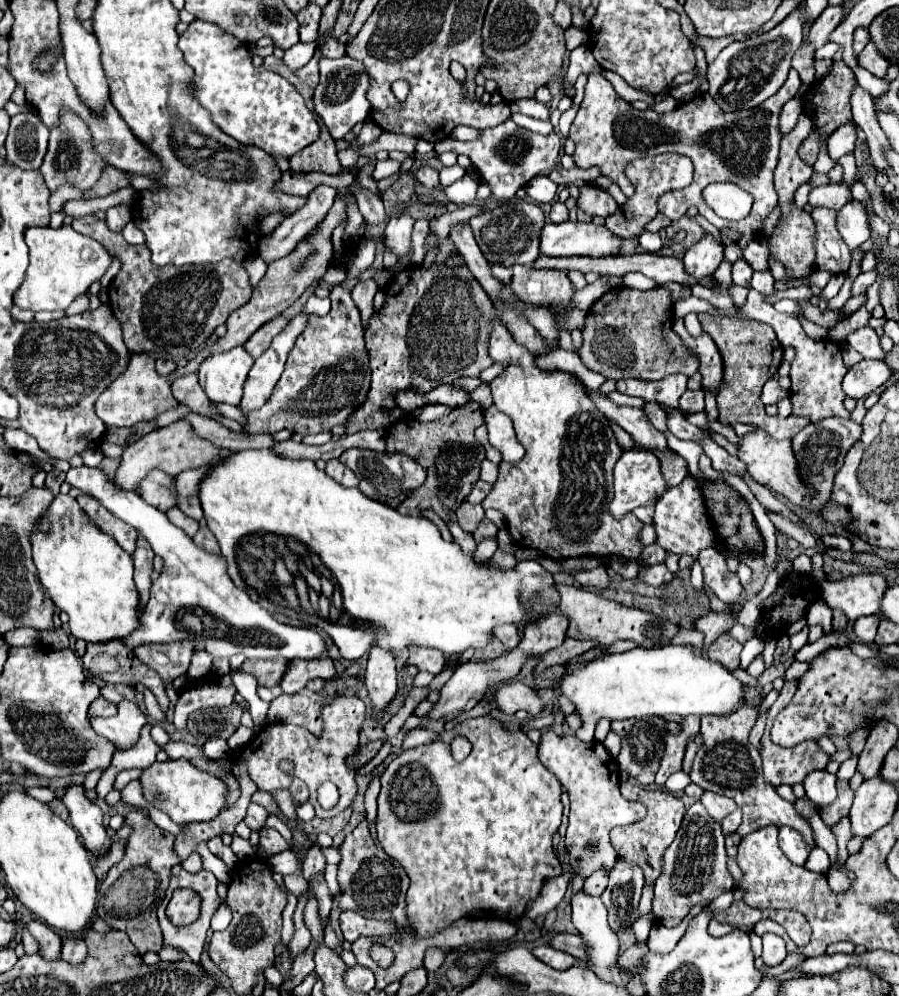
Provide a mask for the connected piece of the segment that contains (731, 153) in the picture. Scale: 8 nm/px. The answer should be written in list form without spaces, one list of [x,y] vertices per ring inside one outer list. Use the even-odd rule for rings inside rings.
[[[789,71],[785,85],[771,99],[767,99],[765,103],[751,111],[725,113],[715,105],[713,99],[709,99],[707,93],[703,93],[701,97],[681,103],[675,111],[659,115],[653,109],[647,111],[633,109],[629,103],[617,97],[611,83],[601,73],[591,73],[585,85],[585,99],[569,131],[569,139],[573,139],[577,145],[573,159],[581,169],[593,165],[601,167],[603,175],[617,183],[627,197],[631,197],[635,193],[635,187],[627,179],[625,167],[633,159],[653,157],[659,153],[687,155],[695,165],[693,183],[687,189],[663,193],[657,201],[659,211],[667,215],[671,221],[677,221],[687,213],[689,207],[697,207],[699,215],[703,215],[719,231],[729,229],[739,233],[741,239],[737,241],[737,245],[745,249],[751,241],[763,237],[763,221],[777,207],[773,171],[779,157],[779,143],[783,139],[783,133],[779,129],[779,113],[781,107],[795,97],[799,85],[801,85],[799,73]],[[729,181],[745,189],[755,199],[751,213],[737,223],[729,223],[721,217],[715,217],[715,213],[709,207],[705,207],[705,201],[701,197],[701,189],[705,189],[707,185]]]

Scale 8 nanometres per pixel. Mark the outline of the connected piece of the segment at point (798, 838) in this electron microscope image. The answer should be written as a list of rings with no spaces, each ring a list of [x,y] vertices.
[[[781,827],[779,829],[779,843],[783,853],[789,857],[789,861],[793,861],[795,865],[805,865],[811,847],[807,845],[807,841],[803,839],[803,835],[791,827]]]

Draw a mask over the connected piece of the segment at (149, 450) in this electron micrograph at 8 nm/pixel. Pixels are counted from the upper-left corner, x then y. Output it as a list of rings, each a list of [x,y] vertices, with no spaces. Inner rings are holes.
[[[181,419],[175,421],[167,427],[155,429],[151,433],[147,433],[143,439],[139,439],[135,445],[127,447],[123,457],[121,457],[121,467],[115,475],[115,483],[123,483],[123,487],[127,489],[135,489],[137,483],[147,475],[147,471],[151,469],[161,469],[171,477],[177,477],[181,471],[187,469],[197,469],[207,465],[209,461],[213,461],[213,457],[217,457],[221,451],[221,447],[209,443],[207,439],[201,439],[193,427],[189,425],[189,421]]]

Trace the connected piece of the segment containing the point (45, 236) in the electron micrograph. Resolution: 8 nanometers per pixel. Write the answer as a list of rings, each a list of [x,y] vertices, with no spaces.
[[[27,227],[25,243],[31,251],[31,263],[27,267],[21,287],[13,295],[13,303],[31,311],[57,311],[67,309],[71,301],[85,293],[95,279],[101,279],[109,269],[111,255],[91,237],[75,233],[73,227]]]

